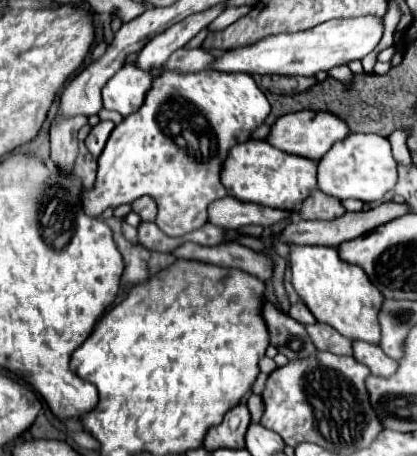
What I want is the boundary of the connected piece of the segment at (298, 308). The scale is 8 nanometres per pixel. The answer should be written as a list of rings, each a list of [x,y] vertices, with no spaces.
[[[303,302],[293,304],[293,306],[291,306],[291,310],[289,310],[289,316],[291,316],[291,318],[295,318],[295,320],[297,320],[299,324],[303,324],[303,326],[307,326],[307,324],[313,324],[313,322],[315,322],[313,314],[309,312],[309,308],[307,308]]]

